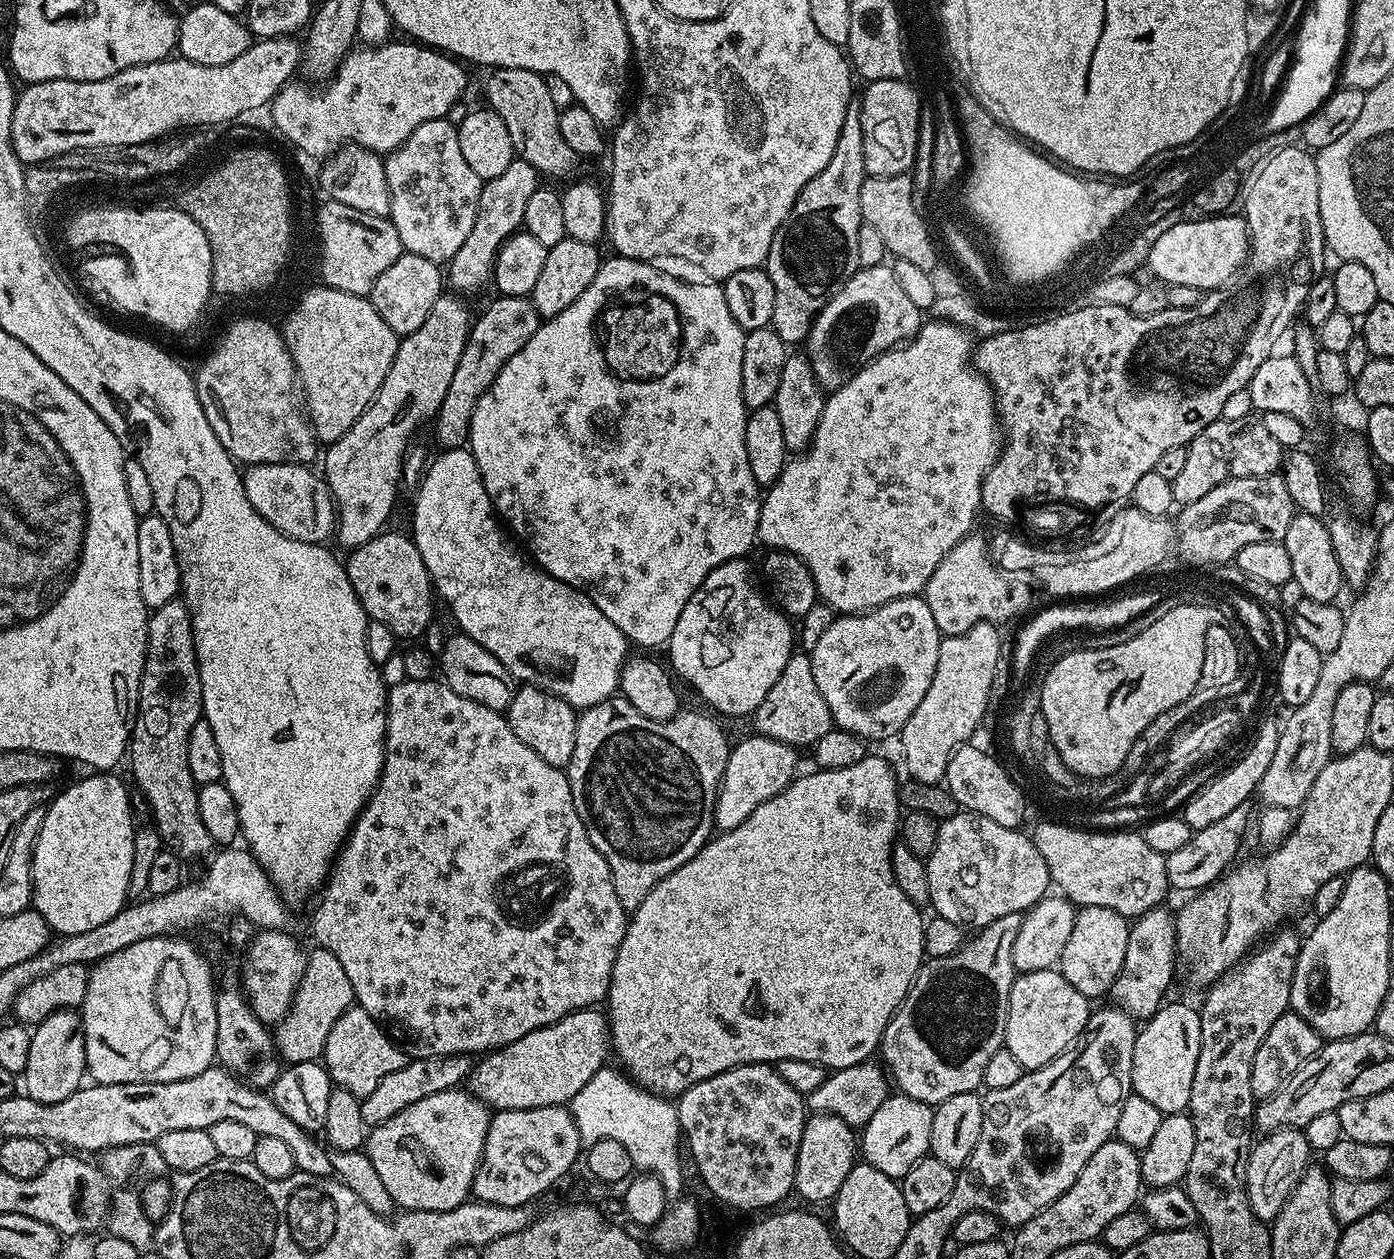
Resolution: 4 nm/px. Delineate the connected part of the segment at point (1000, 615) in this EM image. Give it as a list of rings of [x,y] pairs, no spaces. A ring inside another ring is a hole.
[[[977,534],[965,536],[942,562],[938,570],[930,574],[930,582],[923,590],[923,598],[934,614],[934,626],[941,637],[962,634],[970,626],[985,622],[1008,622],[1015,612],[1020,612],[1028,604],[1028,588],[1019,584],[1019,579],[1005,574],[994,563],[994,556],[988,553],[988,544]]]

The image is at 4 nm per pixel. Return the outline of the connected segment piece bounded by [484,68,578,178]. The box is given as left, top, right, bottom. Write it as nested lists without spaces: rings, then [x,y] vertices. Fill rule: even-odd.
[[[498,68],[487,73],[484,96],[487,107],[493,108],[506,122],[512,151],[519,159],[530,162],[541,177],[568,176],[575,170],[578,157],[570,150],[560,133],[561,109],[556,108],[546,88],[545,77],[538,72],[521,68]]]

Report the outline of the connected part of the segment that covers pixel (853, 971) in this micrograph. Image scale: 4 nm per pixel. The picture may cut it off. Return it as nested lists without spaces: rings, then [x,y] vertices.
[[[869,754],[865,756],[862,762],[858,762],[849,768],[843,768],[842,770],[812,770],[809,776],[804,776],[804,774],[797,775],[796,779],[788,785],[788,789],[785,792],[779,792],[774,798],[770,798],[770,802],[762,802],[762,806],[758,806],[758,810],[754,810],[754,814],[750,814],[750,818],[746,818],[746,822],[742,822],[742,826],[738,826],[729,832],[720,832],[713,835],[708,843],[701,848],[700,853],[694,858],[690,858],[690,862],[678,866],[678,870],[674,870],[674,874],[662,878],[662,882],[658,882],[654,886],[654,890],[650,890],[650,894],[646,894],[646,898],[642,898],[642,902],[636,907],[635,912],[631,913],[622,938],[622,946],[618,946],[618,958],[614,958],[612,981],[608,987],[606,997],[606,1005],[608,1004],[606,1015],[608,1017],[610,1048],[614,1056],[620,1059],[621,1065],[619,1064],[619,1067],[639,1087],[649,1093],[661,1098],[676,1098],[690,1086],[694,1086],[706,1078],[714,1078],[714,1074],[722,1074],[726,1070],[737,1068],[743,1064],[775,1065],[786,1058],[798,1058],[801,1062],[814,1062],[815,1064],[821,1064],[826,1070],[835,1070],[865,1063],[871,1057],[868,1055],[871,1052],[873,1055],[879,1049],[880,1039],[890,1022],[890,1018],[900,1009],[900,1003],[904,1001],[906,994],[912,989],[912,984],[916,981],[916,975],[920,973],[920,965],[926,959],[924,955],[925,917],[920,917],[921,909],[914,902],[910,902],[910,898],[906,898],[906,894],[902,894],[892,869],[892,850],[897,843],[901,823],[902,805],[898,791],[898,779],[896,780],[891,766],[882,757]]]

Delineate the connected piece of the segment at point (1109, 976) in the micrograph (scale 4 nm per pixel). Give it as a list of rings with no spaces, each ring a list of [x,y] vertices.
[[[1106,906],[1080,908],[1074,920],[1074,930],[1070,930],[1066,950],[1062,950],[1058,965],[1058,971],[1064,975],[1066,982],[1089,998],[1107,997],[1122,970],[1122,958],[1126,958],[1129,927],[1129,917],[1114,910],[1106,910]]]

